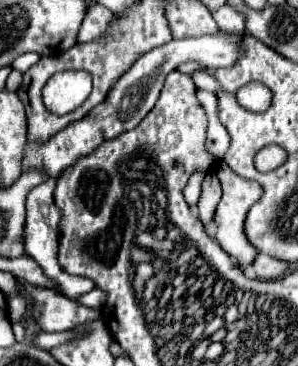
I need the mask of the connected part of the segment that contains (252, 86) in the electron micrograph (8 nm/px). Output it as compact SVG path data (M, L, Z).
M249 82L237 92L237 100L251 112L265 112L271 104L271 90L261 82Z

